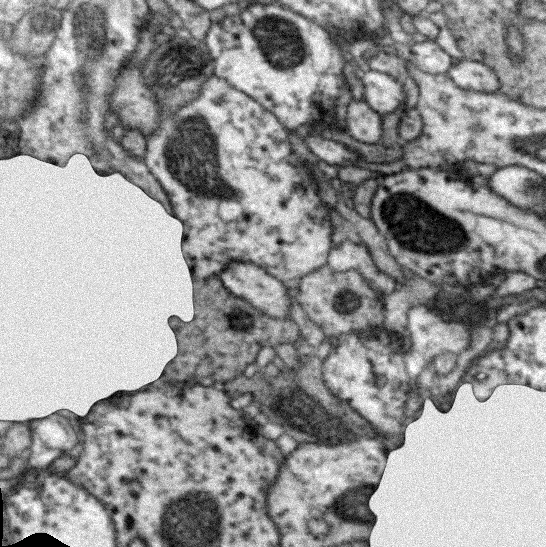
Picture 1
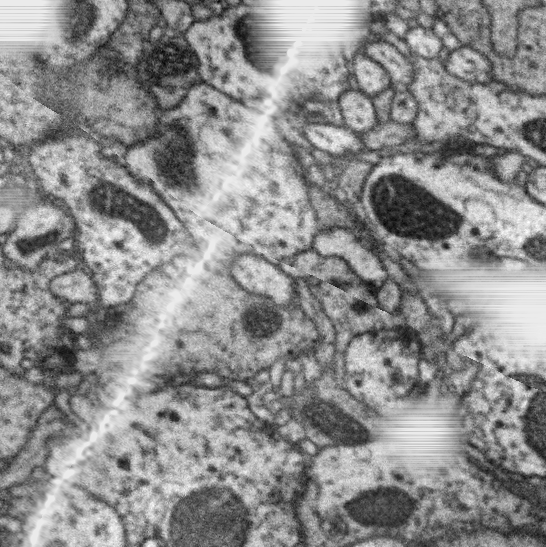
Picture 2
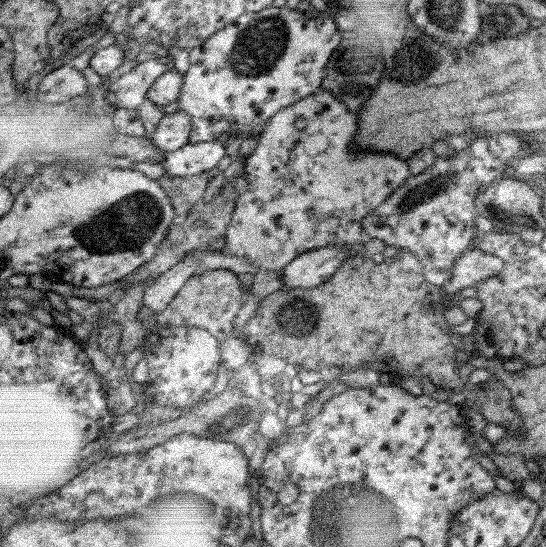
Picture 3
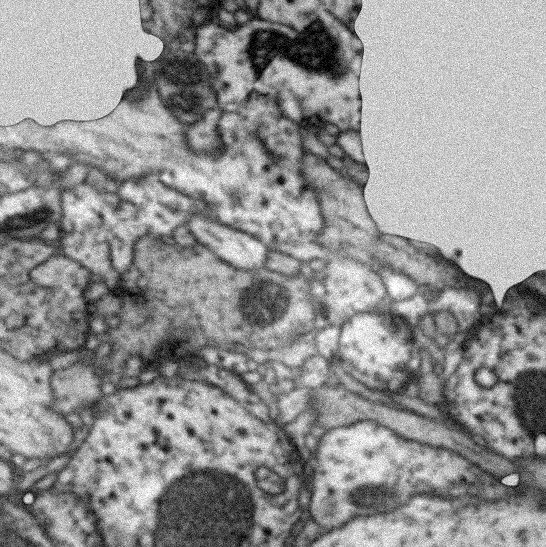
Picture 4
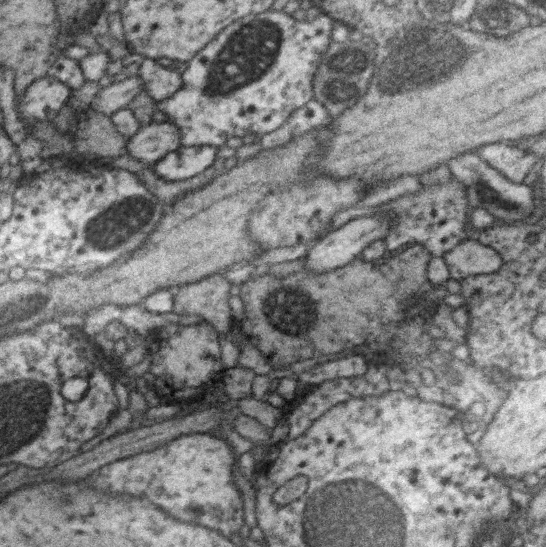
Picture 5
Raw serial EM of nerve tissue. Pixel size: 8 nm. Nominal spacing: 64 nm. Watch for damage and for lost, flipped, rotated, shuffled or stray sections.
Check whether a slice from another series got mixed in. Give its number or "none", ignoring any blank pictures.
none

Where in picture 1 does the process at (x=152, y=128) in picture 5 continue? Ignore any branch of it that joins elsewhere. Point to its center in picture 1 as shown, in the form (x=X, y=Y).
(x=365, y=125)

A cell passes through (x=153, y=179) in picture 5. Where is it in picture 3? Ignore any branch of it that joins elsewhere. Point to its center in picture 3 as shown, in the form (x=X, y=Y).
(x=183, y=192)

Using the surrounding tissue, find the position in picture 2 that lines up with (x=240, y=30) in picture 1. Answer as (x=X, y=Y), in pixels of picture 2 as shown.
(x=222, y=29)

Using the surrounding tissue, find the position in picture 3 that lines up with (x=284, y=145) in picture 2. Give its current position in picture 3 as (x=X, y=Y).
(x=249, y=162)

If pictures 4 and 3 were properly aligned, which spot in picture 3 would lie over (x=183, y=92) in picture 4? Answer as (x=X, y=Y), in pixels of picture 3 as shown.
(x=349, y=80)

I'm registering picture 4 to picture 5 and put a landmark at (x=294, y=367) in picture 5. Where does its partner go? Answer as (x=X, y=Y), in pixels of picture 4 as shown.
(x=264, y=355)

